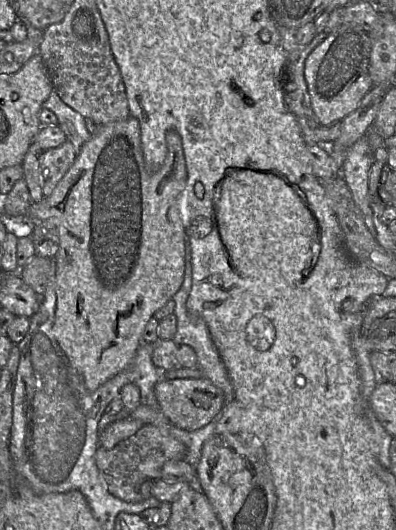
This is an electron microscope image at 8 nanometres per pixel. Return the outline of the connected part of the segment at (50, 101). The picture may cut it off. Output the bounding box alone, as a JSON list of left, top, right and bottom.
[42,90,91,154]

